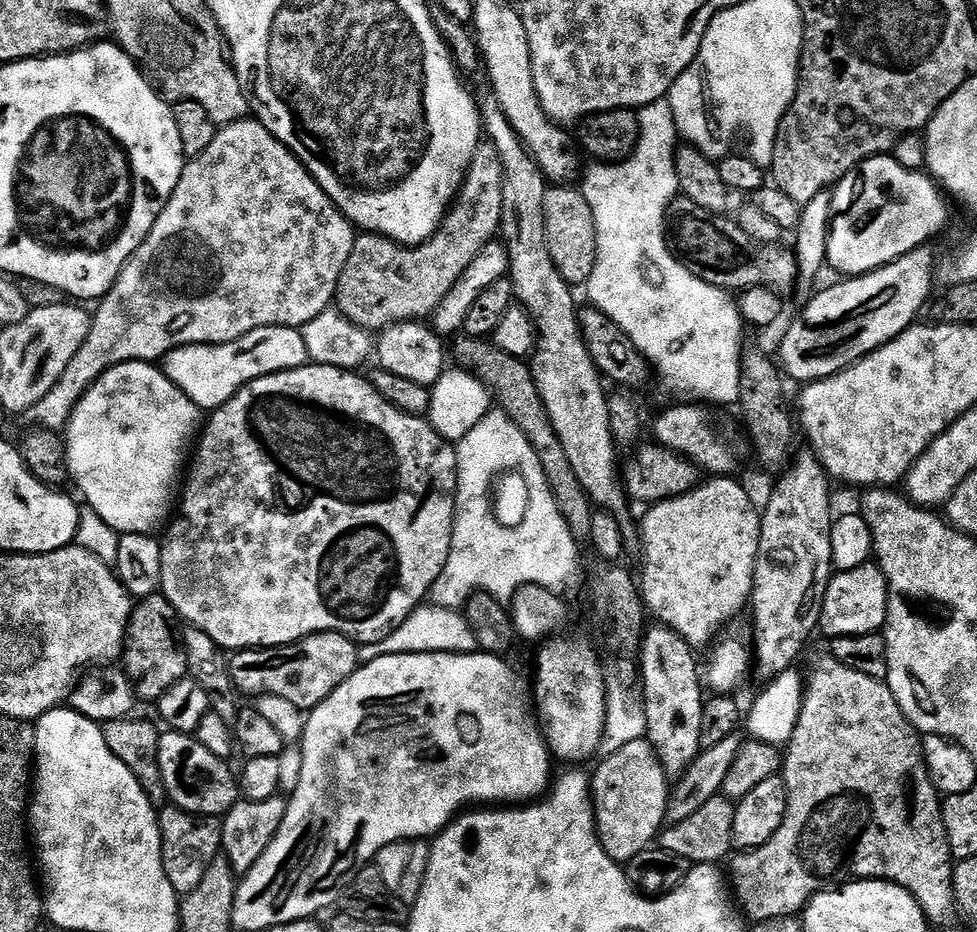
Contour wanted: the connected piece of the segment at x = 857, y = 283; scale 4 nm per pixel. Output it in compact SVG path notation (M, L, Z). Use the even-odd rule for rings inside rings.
M928 246L916 248L885 268L867 272L865 276L841 279L841 284L818 293L780 344L778 360L787 379L801 380L801 385L807 386L813 380L835 376L883 344L896 340L898 334L917 323L919 316L916 315L923 310L924 303L926 308L933 295L930 249Z

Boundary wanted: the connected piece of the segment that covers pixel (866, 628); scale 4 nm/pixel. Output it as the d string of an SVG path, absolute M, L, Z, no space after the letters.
M867 562L856 569L837 571L820 607L819 631L829 638L880 632L888 623L889 603L890 585L879 563Z

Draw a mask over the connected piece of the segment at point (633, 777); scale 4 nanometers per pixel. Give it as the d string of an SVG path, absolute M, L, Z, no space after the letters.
M649 739L619 745L613 756L600 764L592 780L596 791L597 817L606 839L606 846L620 862L632 862L657 843L665 827L670 803L670 784L664 773L661 753Z

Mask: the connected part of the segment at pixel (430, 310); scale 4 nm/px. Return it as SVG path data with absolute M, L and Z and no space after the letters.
M482 210L478 214L478 222L474 222L472 228L464 228L464 232L458 232L458 228L448 228L448 234L444 234L448 236L448 244L444 246L442 242L442 248L438 248L438 238L435 235L425 244L415 246L405 246L379 234L357 235L356 249L352 252L350 262L346 262L346 270L336 287L339 309L354 323L367 330L383 330L391 328L393 324L403 324L405 320L419 321L421 318L431 317L450 289L466 274L470 262L478 258L478 244L484 240L484 236L476 236L480 216Z

